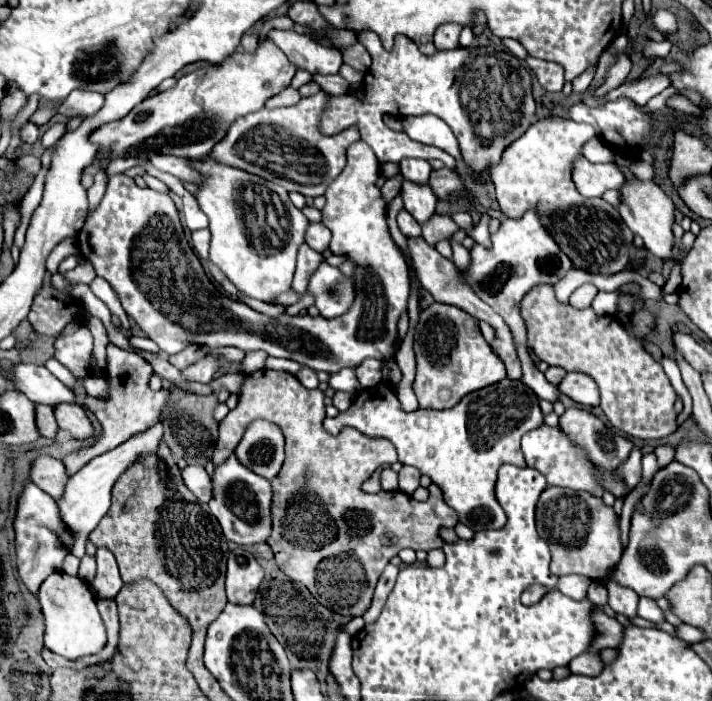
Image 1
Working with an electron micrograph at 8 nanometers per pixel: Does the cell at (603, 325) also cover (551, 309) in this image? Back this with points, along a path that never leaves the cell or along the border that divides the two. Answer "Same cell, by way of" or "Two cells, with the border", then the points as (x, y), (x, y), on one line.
Same cell, by way of (597, 330)

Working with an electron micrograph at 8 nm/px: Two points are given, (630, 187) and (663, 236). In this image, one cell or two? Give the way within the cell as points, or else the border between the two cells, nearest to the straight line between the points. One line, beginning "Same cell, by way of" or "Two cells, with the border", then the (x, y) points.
Same cell, by way of (655, 226)

